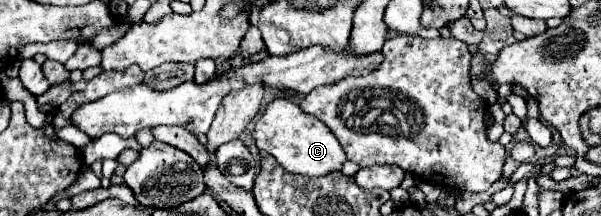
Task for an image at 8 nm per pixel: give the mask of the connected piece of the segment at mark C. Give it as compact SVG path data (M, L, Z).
M274 99L266 107L264 115L260 115L260 119L254 125L252 137L260 151L270 153L278 161L278 165L282 165L290 173L320 177L332 171L340 171L346 161L344 149L338 143L336 135L328 131L328 127L324 127L320 119L304 113L298 105L294 105L288 99Z

